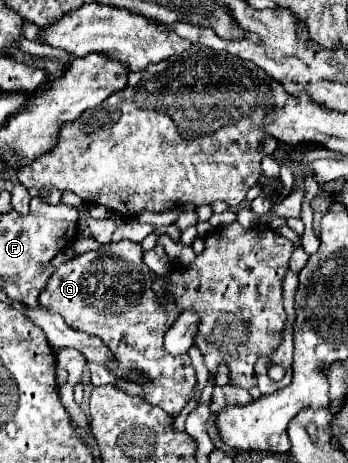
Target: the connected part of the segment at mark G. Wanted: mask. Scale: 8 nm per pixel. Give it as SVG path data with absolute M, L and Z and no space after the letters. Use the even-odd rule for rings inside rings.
M131 240L111 242L97 252L85 252L85 254L73 258L71 262L65 262L63 266L59 266L53 272L53 276L47 280L47 286L41 290L39 306L49 312L61 314L71 328L87 332L91 336L99 336L109 346L109 350L115 354L115 358L119 360L119 370L115 372L117 376L125 378L125 374L123 374L125 368L143 370L147 374L147 378L151 380L151 384L145 386L145 400L153 406L163 408L171 416L175 416L193 398L193 386L195 386L197 378L195 378L195 370L191 366L189 356L169 356L163 350L163 334L173 324L173 320L177 320L179 310L173 304L167 304L165 308L159 306L159 302L151 290L153 278L155 278L155 274L143 262L143 252L137 242L131 242Z

